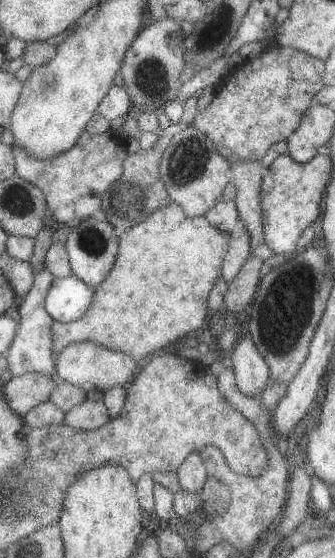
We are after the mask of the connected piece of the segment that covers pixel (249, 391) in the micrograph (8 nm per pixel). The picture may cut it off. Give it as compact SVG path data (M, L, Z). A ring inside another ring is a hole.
M248 337L236 341L236 345L232 345L230 353L224 359L234 369L236 387L240 393L248 397L258 397L264 391L270 381L268 363Z

